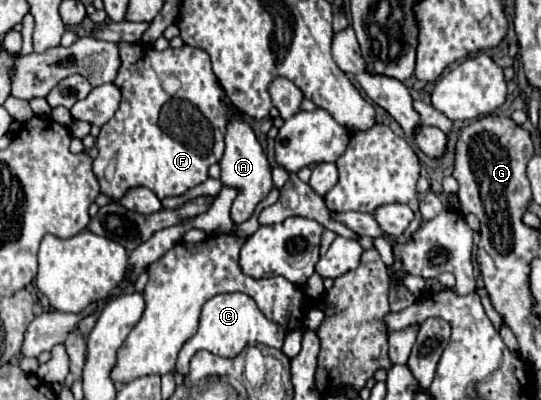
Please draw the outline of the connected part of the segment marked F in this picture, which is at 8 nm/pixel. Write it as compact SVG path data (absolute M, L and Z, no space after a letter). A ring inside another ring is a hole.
M119 44L121 50L121 68L115 84L121 88L121 104L115 116L101 126L101 132L95 140L99 156L93 160L93 172L99 180L101 194L119 202L127 190L145 186L153 190L159 198L181 196L189 188L205 182L207 168L221 160L225 150L225 132L227 132L227 104L223 100L223 88L217 76L211 70L211 58L205 50L193 46L167 48L157 52L151 46L143 44ZM115 158L115 176L111 182L103 180L103 170Z

